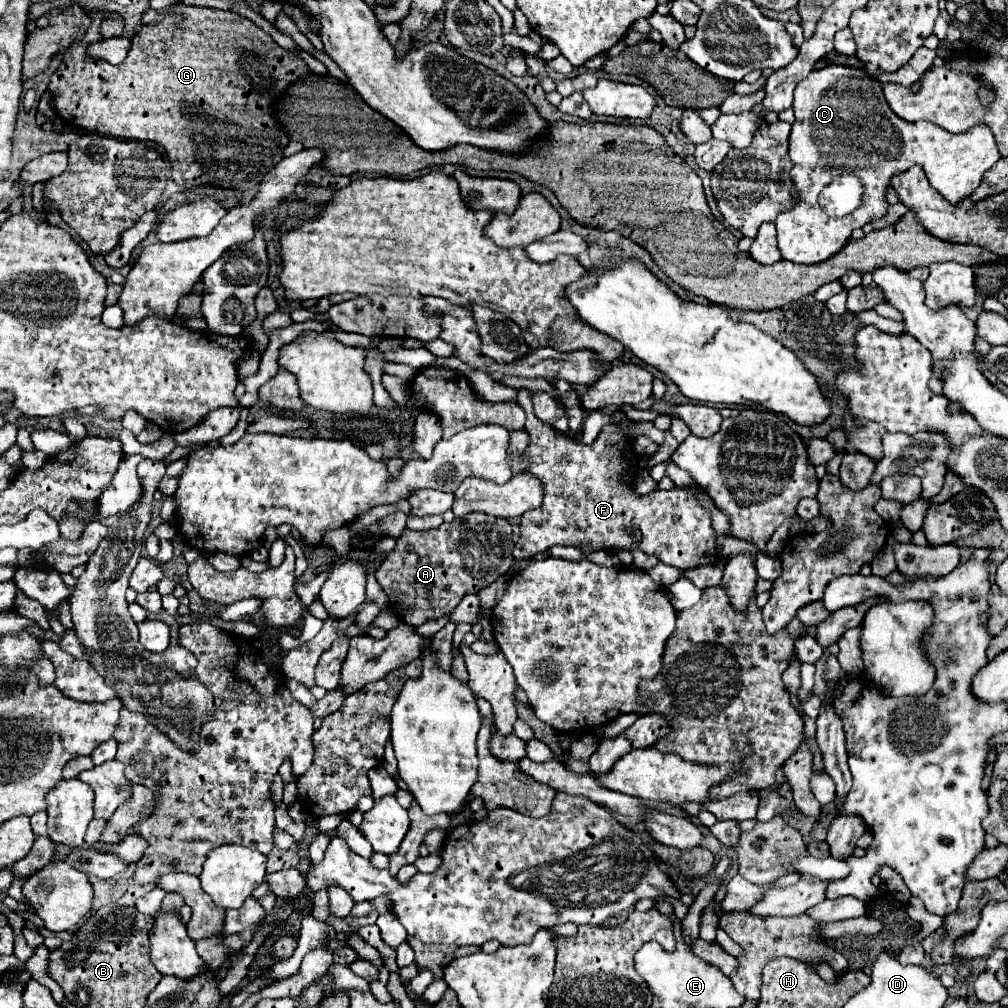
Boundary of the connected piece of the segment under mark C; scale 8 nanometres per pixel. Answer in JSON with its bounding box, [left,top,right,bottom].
[775,64,1001,264]

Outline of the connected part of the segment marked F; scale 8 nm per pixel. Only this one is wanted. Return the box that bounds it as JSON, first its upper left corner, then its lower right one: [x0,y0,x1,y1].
[513,408,719,570]

